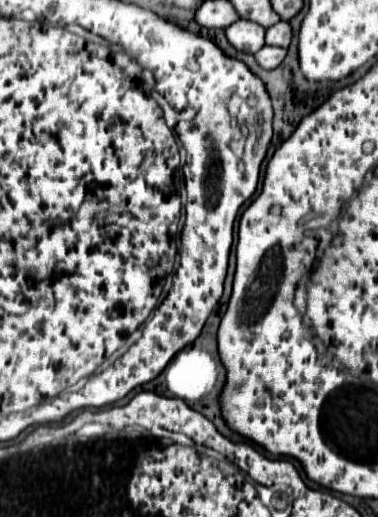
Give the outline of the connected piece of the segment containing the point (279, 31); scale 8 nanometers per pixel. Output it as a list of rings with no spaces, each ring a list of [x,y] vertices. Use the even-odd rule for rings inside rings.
[[[281,20],[275,26],[267,28],[267,44],[271,44],[271,46],[287,48],[291,44],[291,38],[293,38],[293,30],[291,30],[289,22]]]

